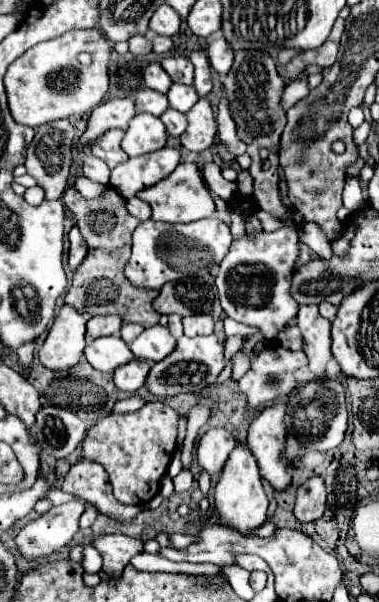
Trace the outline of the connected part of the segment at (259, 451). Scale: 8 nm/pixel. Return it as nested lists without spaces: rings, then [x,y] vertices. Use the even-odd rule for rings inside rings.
[[[284,402],[264,408],[250,424],[246,436],[246,446],[252,450],[262,478],[266,478],[274,490],[284,490],[292,480],[292,466],[280,462],[286,440],[284,408]]]

